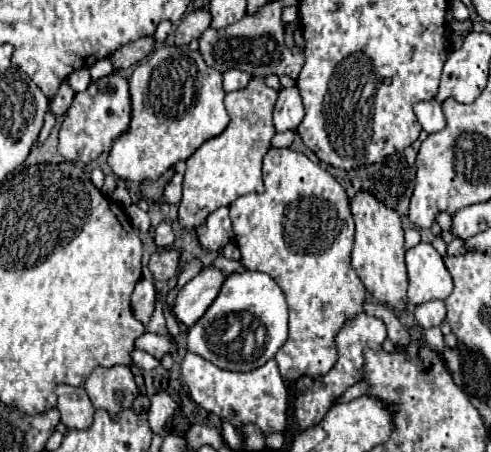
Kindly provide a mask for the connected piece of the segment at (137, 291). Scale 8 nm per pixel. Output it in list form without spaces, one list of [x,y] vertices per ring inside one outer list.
[[[142,278],[138,282],[138,286],[134,288],[134,298],[132,298],[132,312],[136,316],[136,320],[140,320],[142,324],[148,324],[152,310],[154,310],[154,284],[148,278]]]

